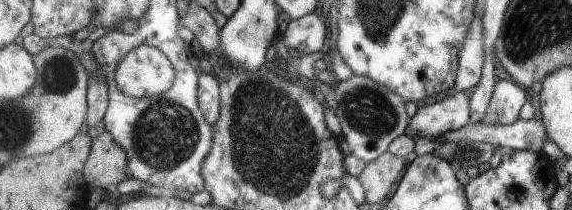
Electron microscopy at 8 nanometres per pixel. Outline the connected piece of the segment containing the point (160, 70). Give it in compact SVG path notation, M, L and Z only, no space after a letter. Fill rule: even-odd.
M150 45L132 49L116 69L117 83L131 97L151 97L168 92L177 72L167 54Z

